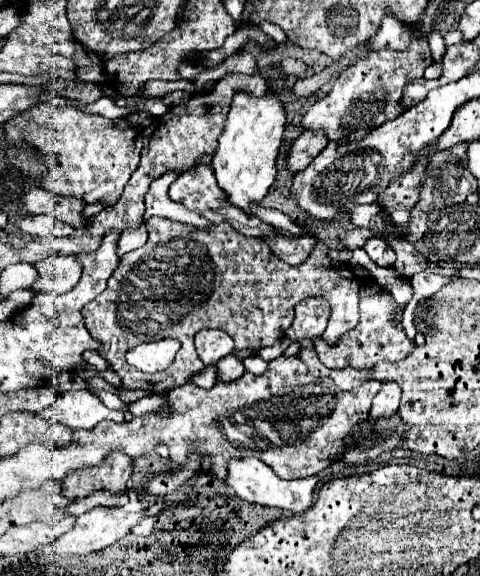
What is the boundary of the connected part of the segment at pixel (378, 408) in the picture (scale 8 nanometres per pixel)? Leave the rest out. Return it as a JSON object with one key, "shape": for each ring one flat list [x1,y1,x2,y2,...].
{"shape":[[384,382,380,392,376,394,374,402,372,402,372,410,370,416,378,418,378,416,390,416,398,410,398,402,400,402,400,392,402,388,396,382]]}

